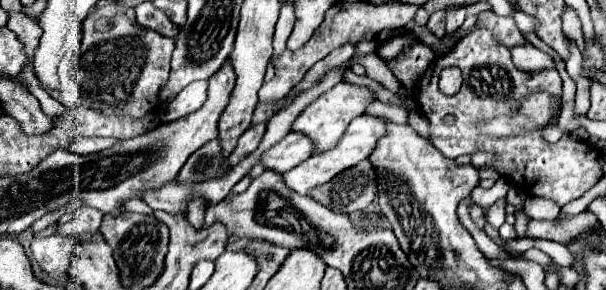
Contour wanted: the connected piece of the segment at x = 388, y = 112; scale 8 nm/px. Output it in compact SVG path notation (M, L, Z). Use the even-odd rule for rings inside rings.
M379 99L371 101L371 105L367 105L367 113L379 115L383 119L389 119L389 121L395 121L395 123L401 123L401 125L407 123L407 109L405 107L391 105L391 103L381 103Z

